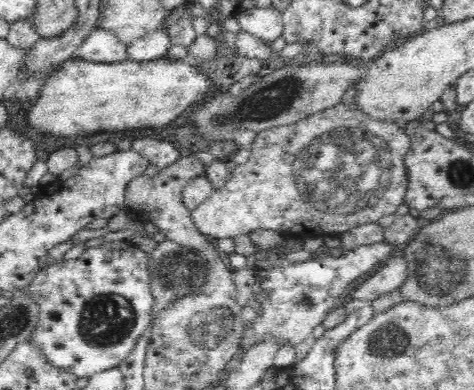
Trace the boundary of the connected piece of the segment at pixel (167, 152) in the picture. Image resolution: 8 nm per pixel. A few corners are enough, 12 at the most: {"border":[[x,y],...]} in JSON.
{"border":[[155,138],[132,143],[159,172],[177,163],[184,153]]}

